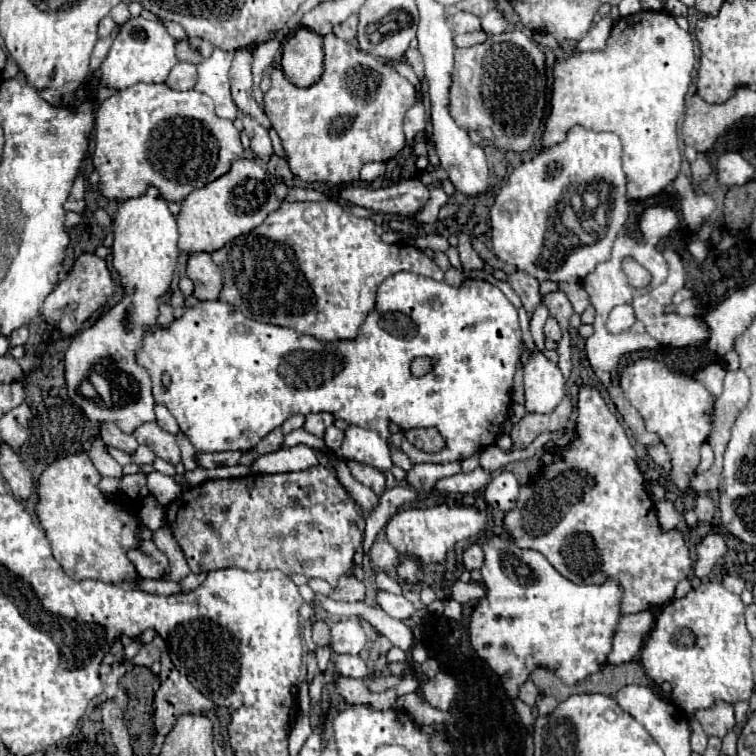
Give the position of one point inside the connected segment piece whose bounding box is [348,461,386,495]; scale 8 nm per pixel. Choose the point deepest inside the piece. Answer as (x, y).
(367, 475)

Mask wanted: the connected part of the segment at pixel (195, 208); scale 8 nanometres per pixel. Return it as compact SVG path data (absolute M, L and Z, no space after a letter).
M236 159L230 171L202 189L194 189L184 201L178 215L178 249L184 253L212 253L222 249L238 235L250 233L272 211L280 207L270 175L252 159Z

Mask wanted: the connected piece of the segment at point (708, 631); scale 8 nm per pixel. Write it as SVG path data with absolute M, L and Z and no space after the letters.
M702 583L686 597L674 599L658 611L654 631L646 637L640 651L640 663L650 679L656 683L668 681L672 685L672 701L686 713L694 715L700 709L708 709L714 701L748 701L754 689L754 675L750 667L752 637L744 623L744 603L740 595L730 593L720 583Z

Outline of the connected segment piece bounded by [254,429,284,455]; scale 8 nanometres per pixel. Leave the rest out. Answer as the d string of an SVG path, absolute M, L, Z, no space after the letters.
M274 429L272 433L268 433L268 435L254 447L254 451L256 451L258 455L266 455L266 453L278 451L280 445L282 445L282 439L284 439L282 431L280 431L280 429Z

